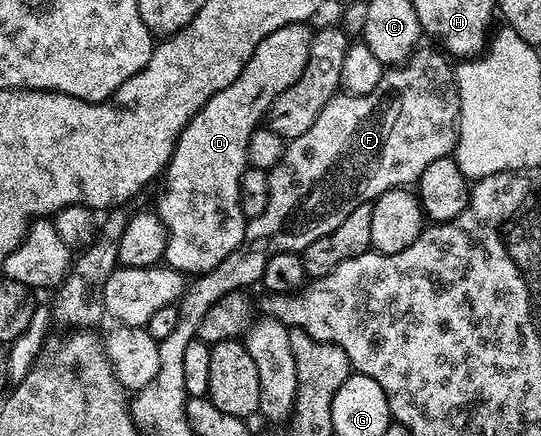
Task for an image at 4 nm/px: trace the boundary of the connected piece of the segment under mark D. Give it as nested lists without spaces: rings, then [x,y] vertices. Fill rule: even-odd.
[[[294,22],[285,28],[277,28],[277,32],[269,32],[269,36],[265,36],[265,40],[257,44],[253,56],[249,56],[237,80],[233,80],[229,88],[221,88],[221,92],[211,97],[179,133],[179,139],[175,141],[175,151],[171,153],[171,161],[165,171],[167,187],[159,198],[157,213],[167,229],[166,265],[180,274],[198,276],[209,272],[217,268],[217,264],[221,264],[221,260],[225,260],[229,252],[233,252],[243,243],[249,220],[243,215],[239,203],[239,178],[249,166],[247,141],[255,130],[260,129],[273,100],[277,100],[277,96],[281,96],[285,88],[293,85],[301,72],[305,72],[313,37],[312,27],[309,27],[310,25]]]

